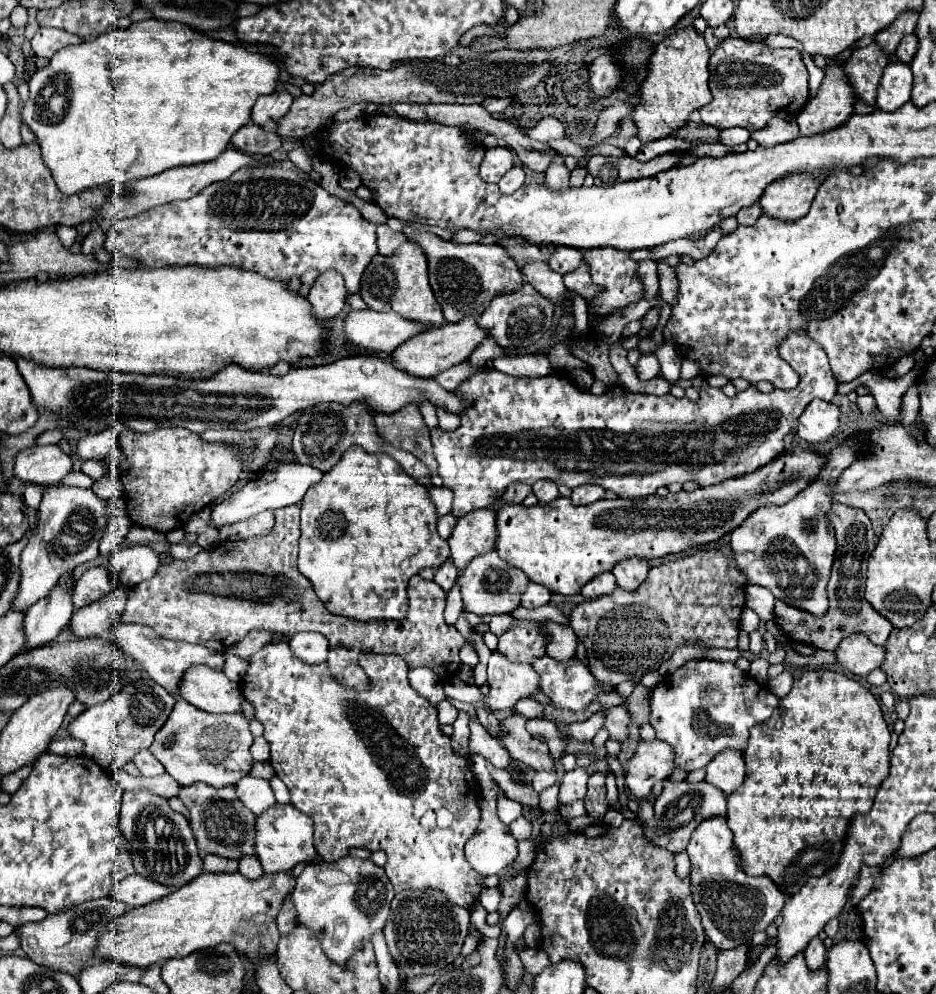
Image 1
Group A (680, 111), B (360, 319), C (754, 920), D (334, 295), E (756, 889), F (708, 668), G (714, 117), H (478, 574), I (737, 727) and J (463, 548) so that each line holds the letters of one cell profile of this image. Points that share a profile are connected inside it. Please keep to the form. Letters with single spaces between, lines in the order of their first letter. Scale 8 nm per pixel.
A
B
C E
D
F I
G
H
J

